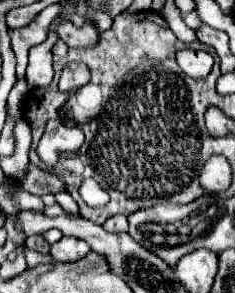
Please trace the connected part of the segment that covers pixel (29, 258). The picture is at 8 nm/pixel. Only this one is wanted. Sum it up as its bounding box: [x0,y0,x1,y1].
[24,247,53,268]

